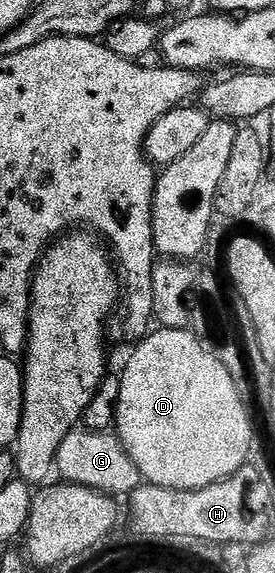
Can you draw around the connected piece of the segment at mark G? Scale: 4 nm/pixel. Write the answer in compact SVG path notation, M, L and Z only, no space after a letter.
M70 432L68 438L60 442L56 472L67 484L82 484L86 488L94 488L97 492L104 492L115 498L129 497L131 492L141 488L144 483L136 462L132 462L128 450L124 450L117 435L110 432Z

